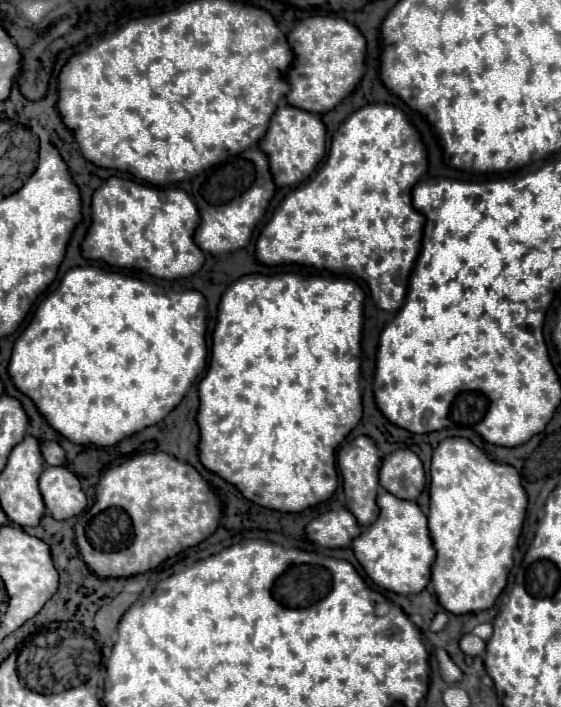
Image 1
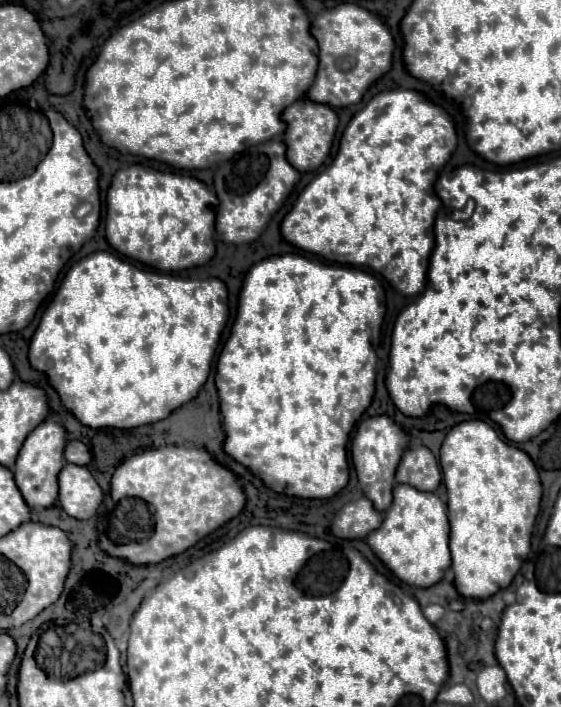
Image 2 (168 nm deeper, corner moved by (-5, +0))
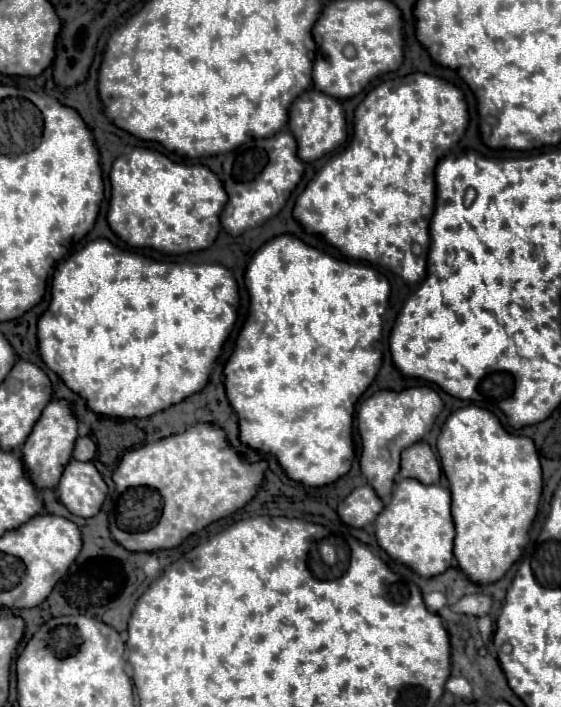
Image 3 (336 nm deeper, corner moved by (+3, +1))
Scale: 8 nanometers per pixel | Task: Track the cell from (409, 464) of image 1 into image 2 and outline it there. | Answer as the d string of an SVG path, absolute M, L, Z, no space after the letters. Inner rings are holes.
M427 447L407 449L395 473L397 483L407 483L417 491L435 491L441 483L437 459Z

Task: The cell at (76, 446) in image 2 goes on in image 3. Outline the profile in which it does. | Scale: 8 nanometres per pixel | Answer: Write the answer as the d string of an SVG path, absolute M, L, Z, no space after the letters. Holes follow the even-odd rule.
M83 436L83 438L77 438L77 444L75 444L75 452L73 452L73 458L77 460L91 460L95 456L95 442L89 438L89 436Z

